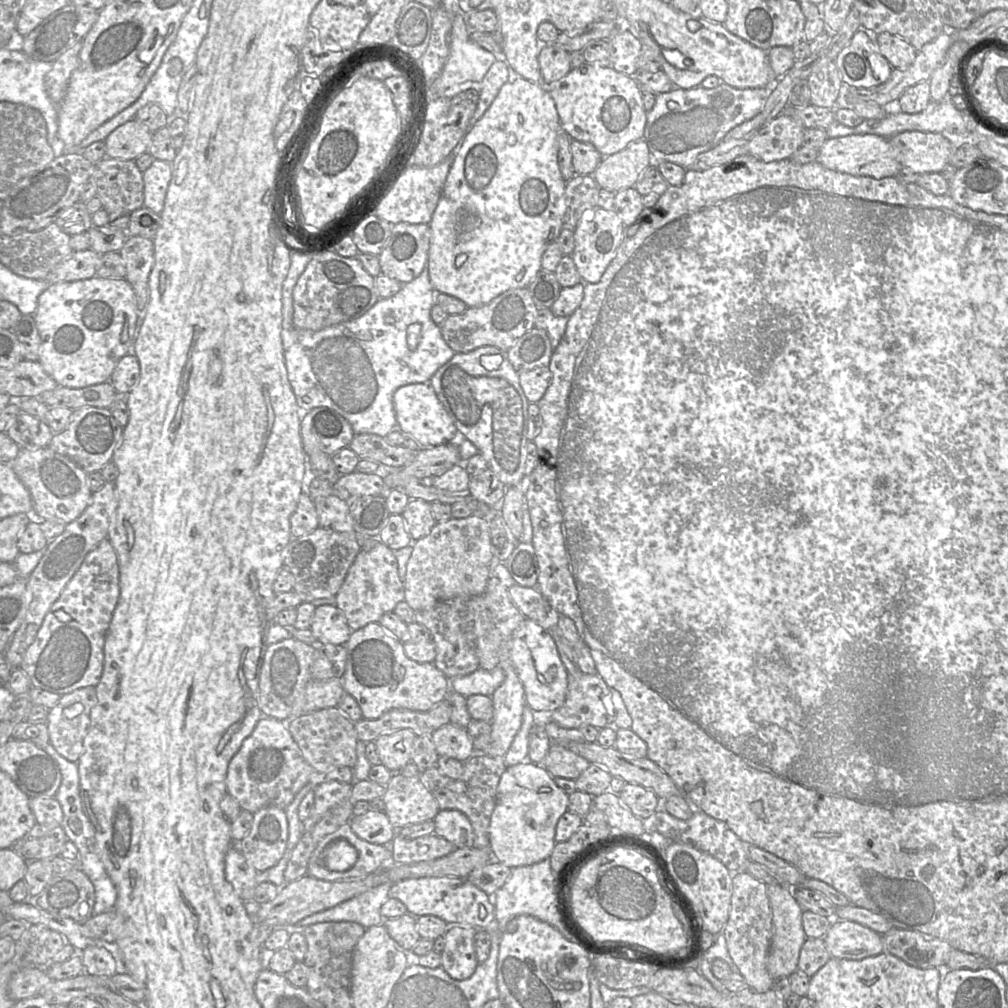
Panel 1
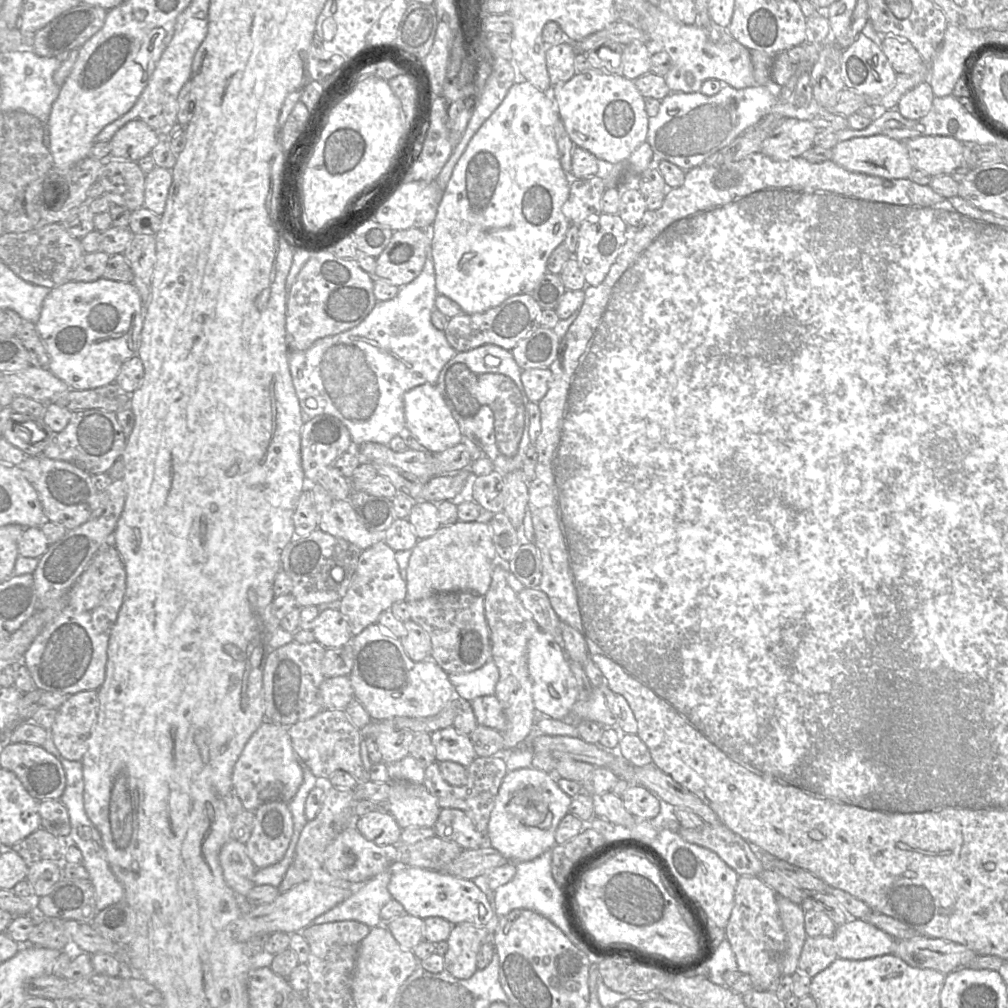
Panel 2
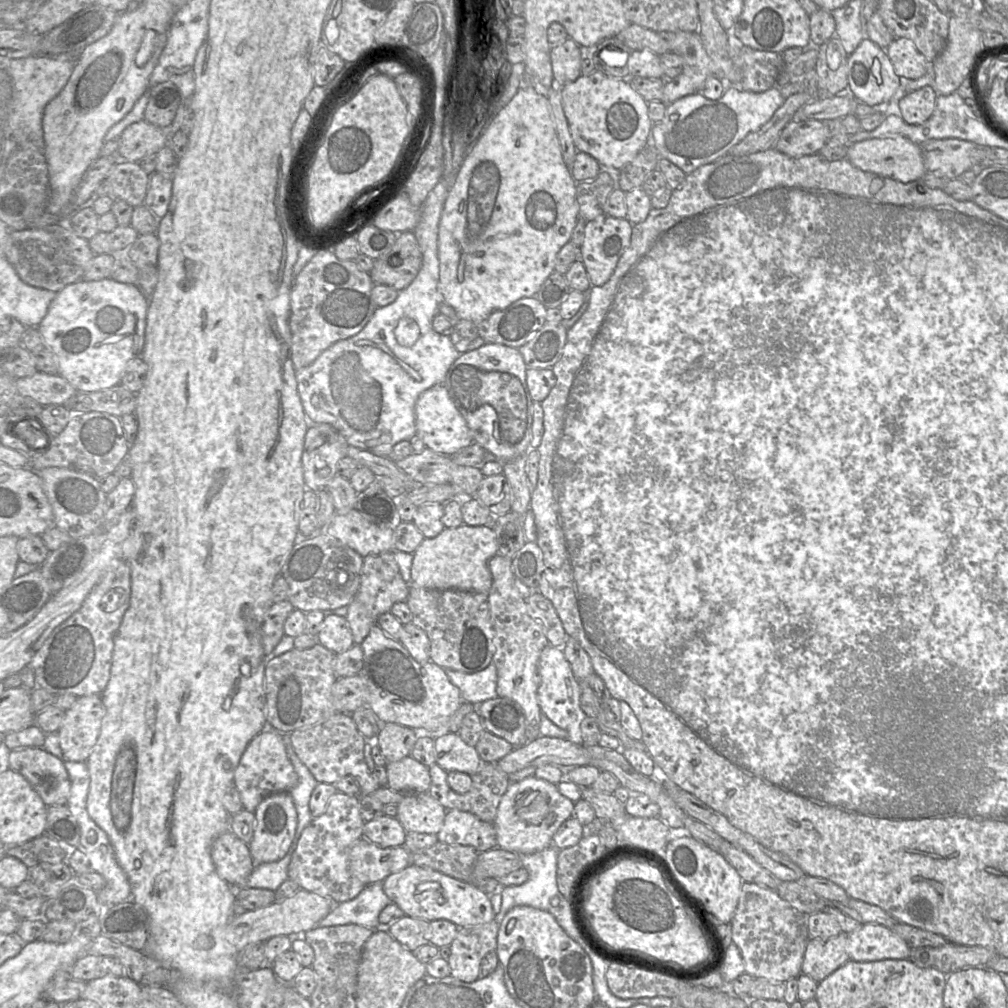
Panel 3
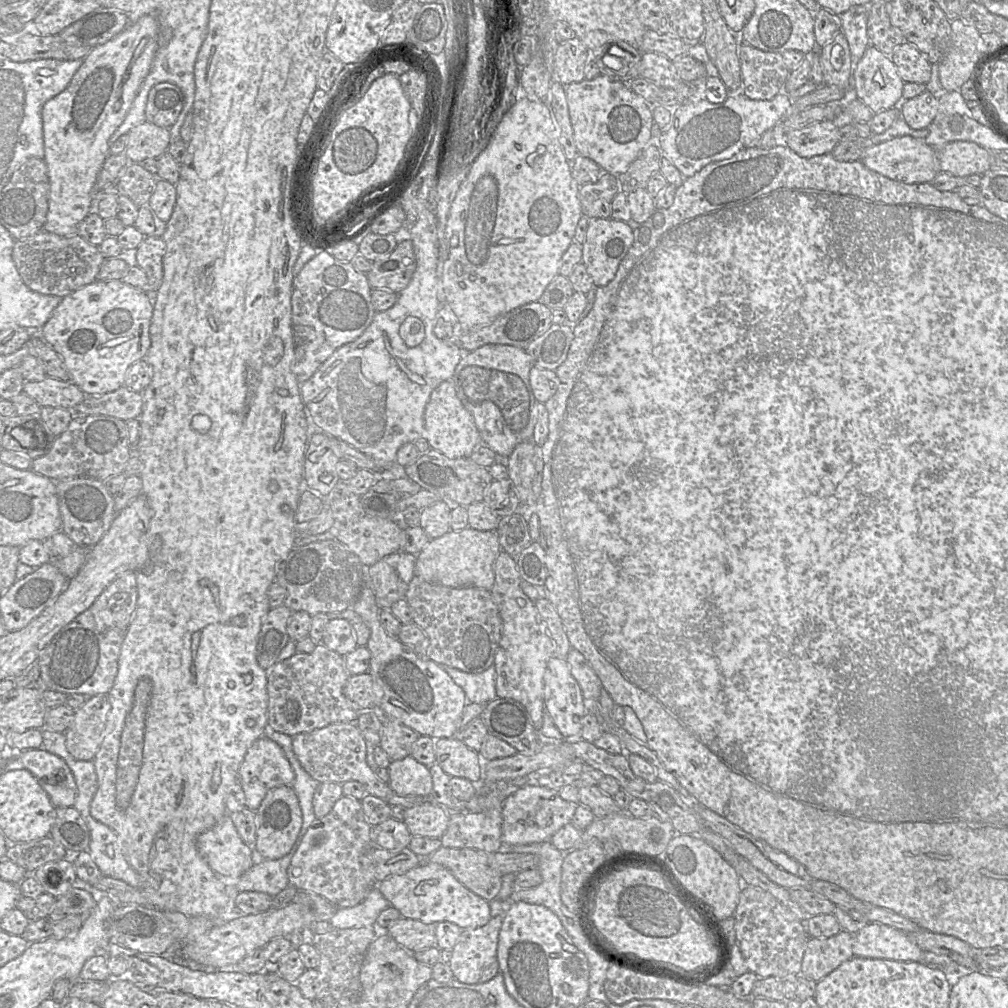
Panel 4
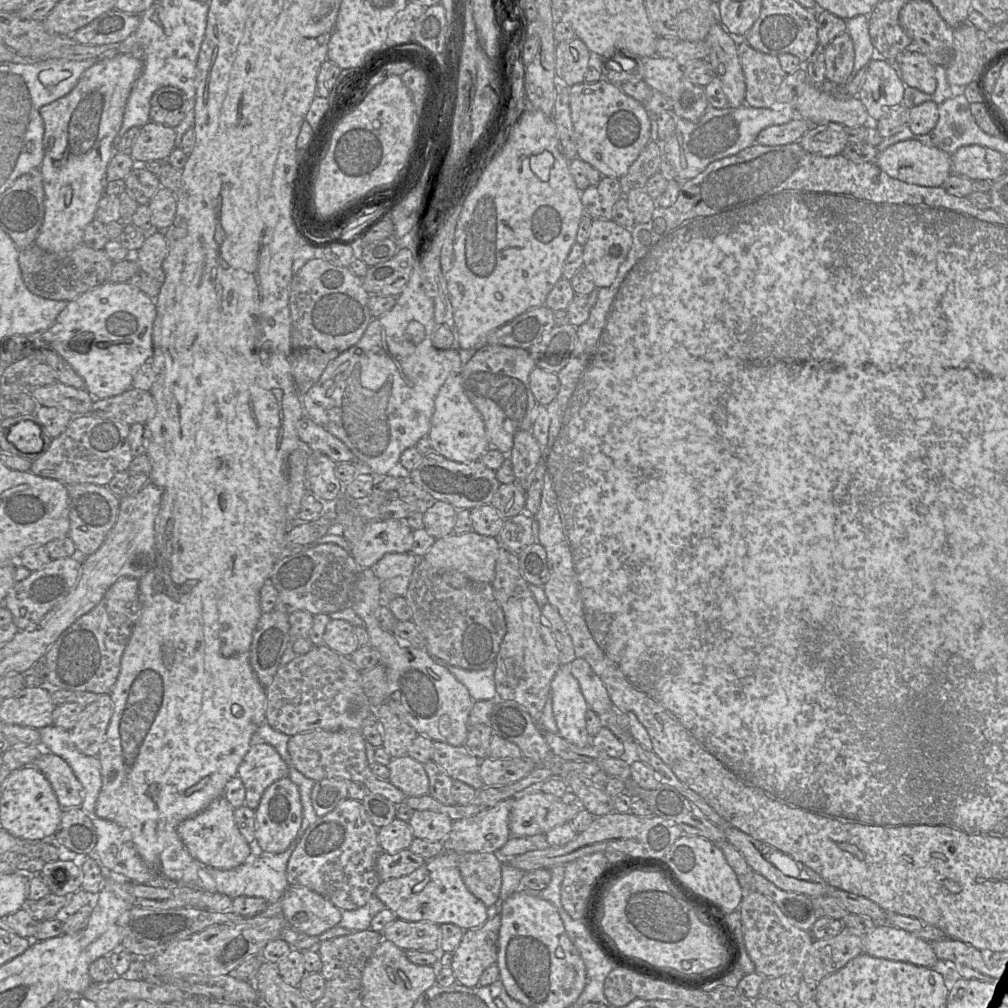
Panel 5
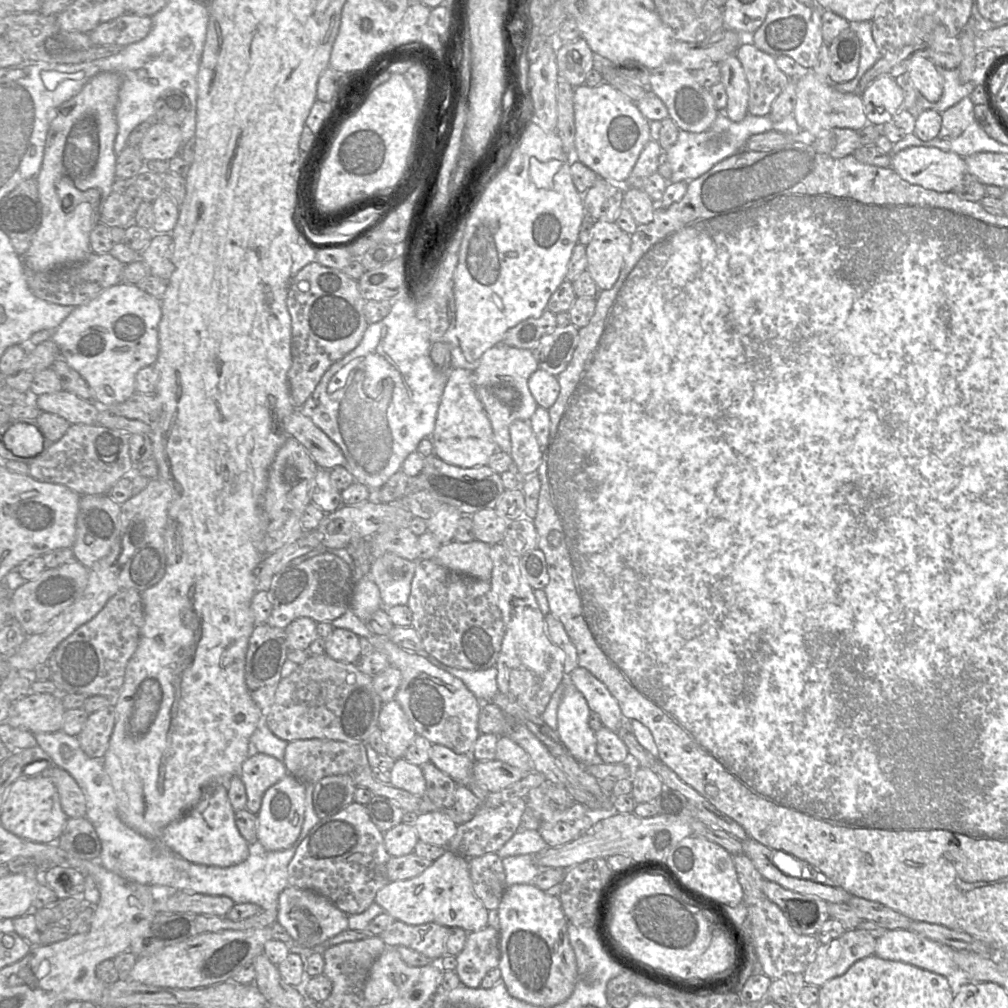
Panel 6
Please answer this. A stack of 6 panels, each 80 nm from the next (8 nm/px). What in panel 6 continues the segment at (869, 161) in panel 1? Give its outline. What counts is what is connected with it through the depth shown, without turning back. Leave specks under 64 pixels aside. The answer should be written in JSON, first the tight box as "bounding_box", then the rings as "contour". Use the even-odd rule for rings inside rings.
{"bounding_box":[890,147,965,192],"contour":[[[908,147],[891,156],[890,167],[905,181],[936,192],[953,192],[965,175],[965,158],[934,147]]]}

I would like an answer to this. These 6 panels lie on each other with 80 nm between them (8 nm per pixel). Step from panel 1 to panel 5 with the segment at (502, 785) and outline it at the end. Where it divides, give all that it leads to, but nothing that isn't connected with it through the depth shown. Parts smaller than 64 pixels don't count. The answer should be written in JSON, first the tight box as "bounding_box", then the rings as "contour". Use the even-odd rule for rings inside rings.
{"bounding_box":[509,791,582,837],"contour":[[[542,791],[516,797],[509,818],[510,837],[528,837],[538,834],[545,835],[552,828],[560,824],[566,822],[570,823],[581,809],[582,806],[578,802],[578,799],[577,802],[565,804],[560,798]]]}

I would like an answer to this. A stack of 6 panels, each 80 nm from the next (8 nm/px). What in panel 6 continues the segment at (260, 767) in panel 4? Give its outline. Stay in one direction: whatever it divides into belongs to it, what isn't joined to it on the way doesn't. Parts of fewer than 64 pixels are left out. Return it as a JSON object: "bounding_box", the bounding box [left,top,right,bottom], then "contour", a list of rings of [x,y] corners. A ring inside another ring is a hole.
{"bounding_box":[238,753,287,815],"contour":[[[263,753],[248,756],[238,773],[246,789],[246,808],[257,815],[265,791],[287,774],[283,761],[273,756]]]}

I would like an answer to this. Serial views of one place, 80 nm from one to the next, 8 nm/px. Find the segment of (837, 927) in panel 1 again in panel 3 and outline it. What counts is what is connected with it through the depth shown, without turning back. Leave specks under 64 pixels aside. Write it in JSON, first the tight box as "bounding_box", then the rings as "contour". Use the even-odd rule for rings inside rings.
{"bounding_box":[848,923,911,961],"contour":[[[864,923],[848,934],[848,954],[854,961],[907,959],[911,946],[891,928]]]}

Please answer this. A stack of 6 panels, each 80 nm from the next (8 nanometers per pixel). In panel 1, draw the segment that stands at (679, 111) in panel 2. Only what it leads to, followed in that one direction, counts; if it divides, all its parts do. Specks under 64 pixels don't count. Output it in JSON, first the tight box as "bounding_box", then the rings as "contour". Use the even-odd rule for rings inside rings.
{"bounding_box":[643,82,769,168],"contour":[[[722,82],[711,89],[701,85],[690,89],[675,87],[657,94],[653,108],[646,114],[643,134],[651,159],[689,168],[700,154],[721,143],[730,130],[759,114],[769,97],[769,89],[737,89]]]}

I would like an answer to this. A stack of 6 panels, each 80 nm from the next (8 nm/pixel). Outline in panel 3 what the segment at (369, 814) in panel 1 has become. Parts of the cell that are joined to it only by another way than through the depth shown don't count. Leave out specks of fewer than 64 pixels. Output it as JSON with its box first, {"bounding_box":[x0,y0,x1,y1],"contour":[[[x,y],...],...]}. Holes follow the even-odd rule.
{"bounding_box":[363,816,407,848],"contour":[[[379,816],[365,822],[363,837],[382,848],[404,846],[407,832],[396,817]]]}

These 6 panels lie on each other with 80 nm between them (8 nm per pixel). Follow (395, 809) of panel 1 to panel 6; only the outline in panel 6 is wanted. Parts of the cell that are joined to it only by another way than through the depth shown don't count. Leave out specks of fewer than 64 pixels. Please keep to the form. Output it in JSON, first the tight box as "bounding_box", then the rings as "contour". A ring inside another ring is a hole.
{"bounding_box":[414,812,457,847],"contour":[[[444,812],[419,813],[414,824],[420,841],[446,847],[457,831],[457,824]]]}

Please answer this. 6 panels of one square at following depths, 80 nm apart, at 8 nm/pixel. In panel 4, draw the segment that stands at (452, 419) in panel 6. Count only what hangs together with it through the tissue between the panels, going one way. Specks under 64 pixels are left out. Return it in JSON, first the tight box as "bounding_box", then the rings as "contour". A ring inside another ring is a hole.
{"bounding_box":[423,380,482,458],"contour":[[[452,380],[443,381],[432,391],[424,412],[423,437],[432,449],[448,458],[469,458],[482,443],[474,419],[459,400]]]}

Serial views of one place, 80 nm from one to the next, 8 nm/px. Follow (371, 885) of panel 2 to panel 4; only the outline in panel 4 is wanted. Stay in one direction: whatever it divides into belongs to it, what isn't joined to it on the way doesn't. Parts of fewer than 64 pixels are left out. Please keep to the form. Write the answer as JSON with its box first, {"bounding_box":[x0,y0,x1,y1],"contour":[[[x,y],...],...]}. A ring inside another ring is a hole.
{"bounding_box":[329,885,389,929],"contour":[[[377,885],[358,905],[338,908],[329,925],[337,929],[375,927],[379,914],[389,906],[389,901],[382,895]]]}

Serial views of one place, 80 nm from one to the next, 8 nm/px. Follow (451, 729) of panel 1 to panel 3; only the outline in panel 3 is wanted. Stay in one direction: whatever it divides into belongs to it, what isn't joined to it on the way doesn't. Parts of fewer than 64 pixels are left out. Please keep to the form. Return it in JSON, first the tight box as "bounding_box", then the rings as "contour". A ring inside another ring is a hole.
{"bounding_box":[431,733,480,776],"contour":[[[458,733],[431,735],[434,738],[436,763],[446,772],[458,771],[470,776],[478,772],[480,757],[473,746],[466,744]]]}

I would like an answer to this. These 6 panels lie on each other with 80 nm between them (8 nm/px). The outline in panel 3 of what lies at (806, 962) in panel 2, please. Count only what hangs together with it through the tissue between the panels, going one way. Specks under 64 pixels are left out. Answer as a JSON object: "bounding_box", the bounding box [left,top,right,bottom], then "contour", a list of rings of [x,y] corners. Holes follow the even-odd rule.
{"bounding_box":[802,932,848,983],"contour":[[[841,932],[826,939],[809,938],[802,973],[819,983],[848,960],[848,934]]]}

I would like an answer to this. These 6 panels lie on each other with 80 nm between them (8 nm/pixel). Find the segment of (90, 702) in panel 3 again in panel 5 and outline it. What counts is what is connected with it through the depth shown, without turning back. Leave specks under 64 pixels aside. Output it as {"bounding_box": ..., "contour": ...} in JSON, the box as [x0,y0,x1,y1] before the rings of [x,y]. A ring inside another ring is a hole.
{"bounding_box":[71,694,113,756],"contour":[[[110,694],[98,695],[98,699],[83,708],[77,723],[71,729],[73,743],[85,755],[97,756],[105,740],[113,714]]]}

